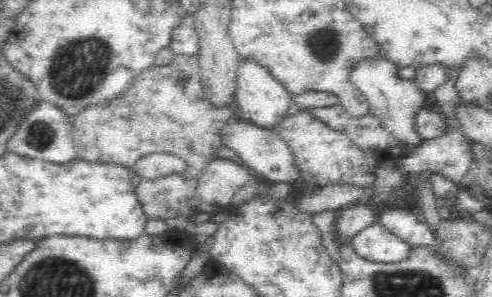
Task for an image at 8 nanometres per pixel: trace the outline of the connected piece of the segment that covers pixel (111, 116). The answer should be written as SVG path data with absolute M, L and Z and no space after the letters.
M181 55L168 64L140 73L124 97L85 107L71 117L78 159L122 164L132 171L138 157L162 151L187 161L188 179L196 183L200 171L225 146L223 127L233 120L230 110L216 109L206 99L199 74L199 58Z

